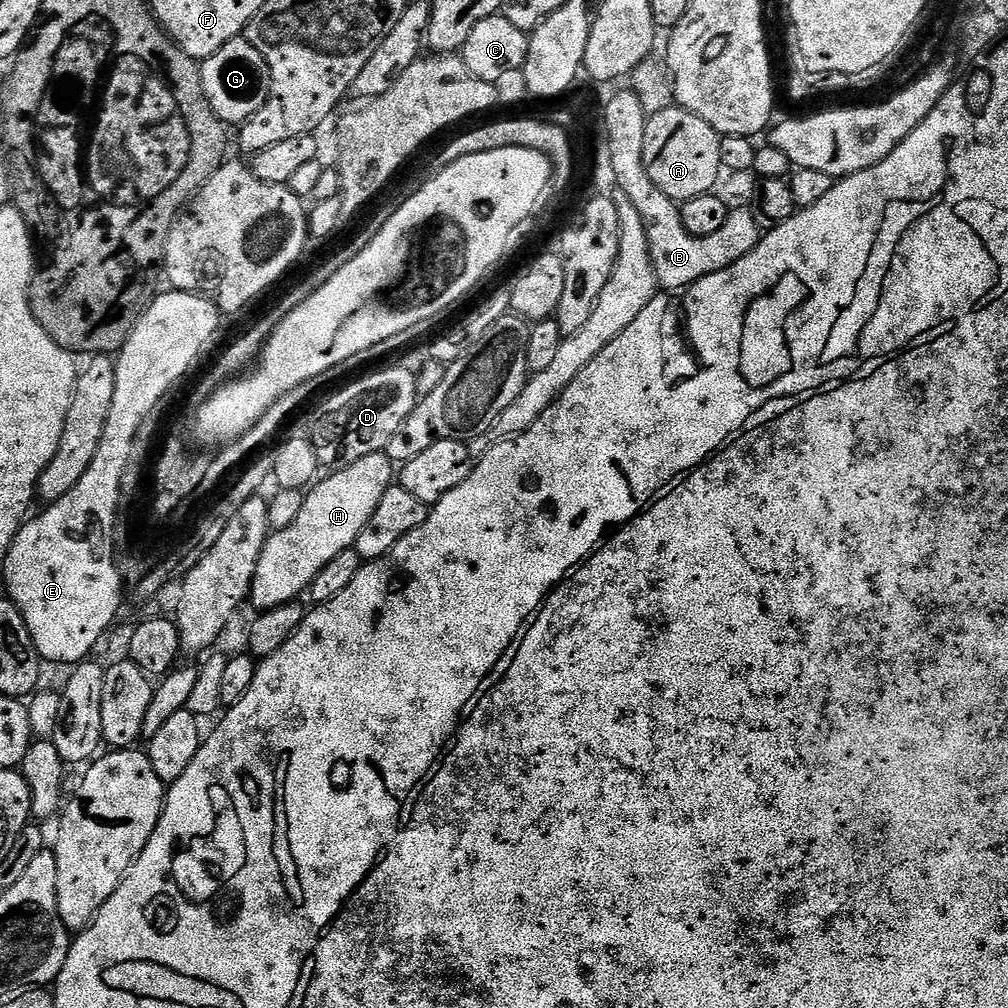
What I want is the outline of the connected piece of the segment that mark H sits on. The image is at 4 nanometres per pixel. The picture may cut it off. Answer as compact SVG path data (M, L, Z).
M375 452L322 480L307 489L298 518L290 526L275 529L265 542L250 593L250 604L256 610L293 603L311 589L318 570L334 554L342 554L342 550L355 545L362 526L370 522L370 514L374 514L378 502L382 502L382 494L393 483L394 462L384 452Z

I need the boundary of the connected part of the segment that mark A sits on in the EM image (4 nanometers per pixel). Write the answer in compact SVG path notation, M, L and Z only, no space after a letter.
M673 106L648 117L646 126L646 146L644 147L644 165L650 182L662 190L669 198L683 202L698 198L717 186L716 179L722 176L718 146L720 133L713 130L698 114L687 112L685 108Z

